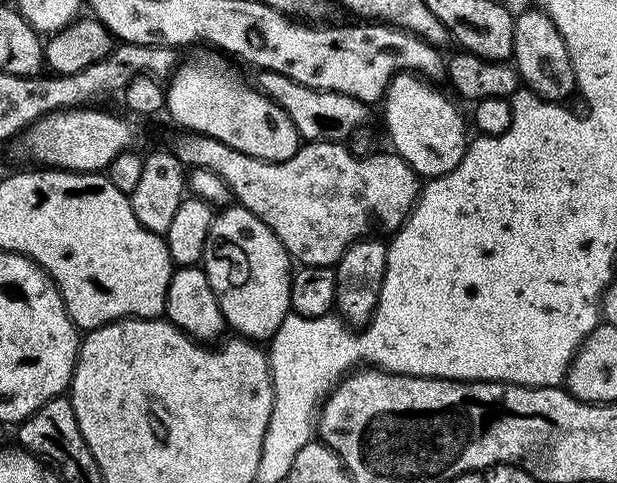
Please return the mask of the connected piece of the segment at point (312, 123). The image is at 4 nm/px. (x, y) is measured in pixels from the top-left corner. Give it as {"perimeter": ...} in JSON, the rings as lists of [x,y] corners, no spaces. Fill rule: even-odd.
{"perimeter":[[[262,70],[257,73],[257,89],[273,99],[290,116],[301,137],[308,142],[314,140],[331,140],[342,142],[353,137],[370,112],[369,107],[352,95],[337,92],[319,91],[316,88],[294,83],[292,79],[276,71]]]}

